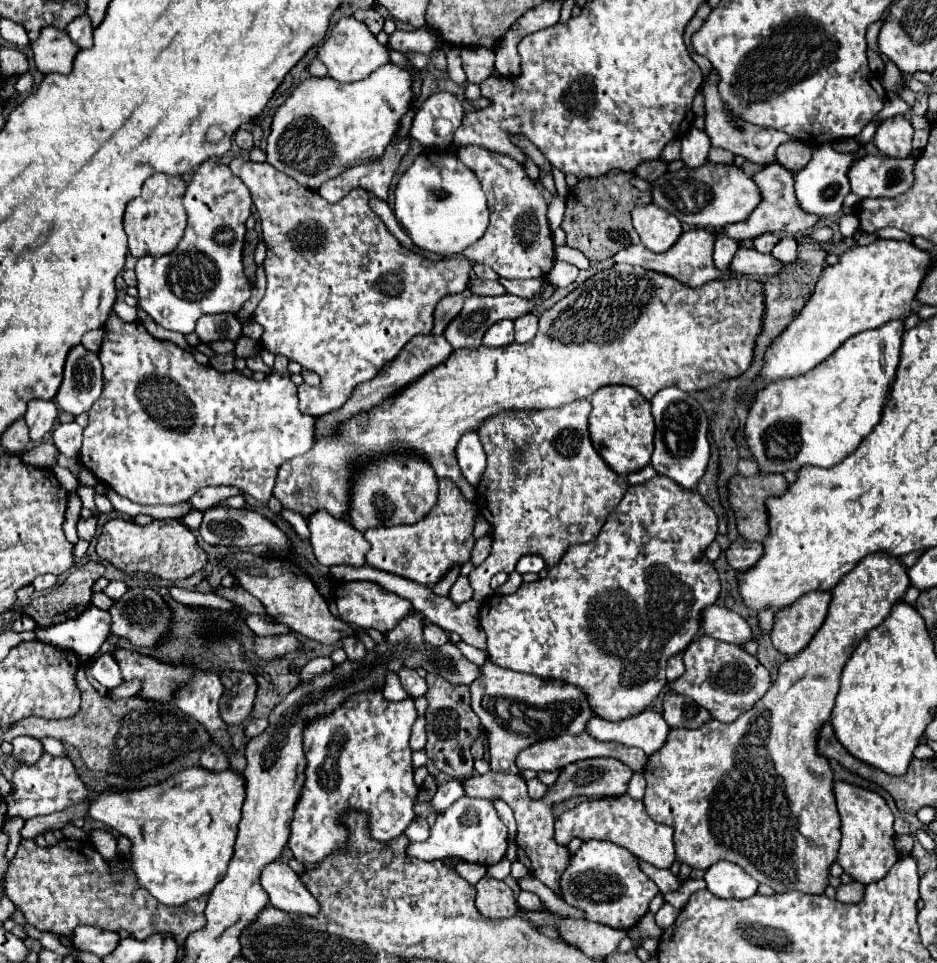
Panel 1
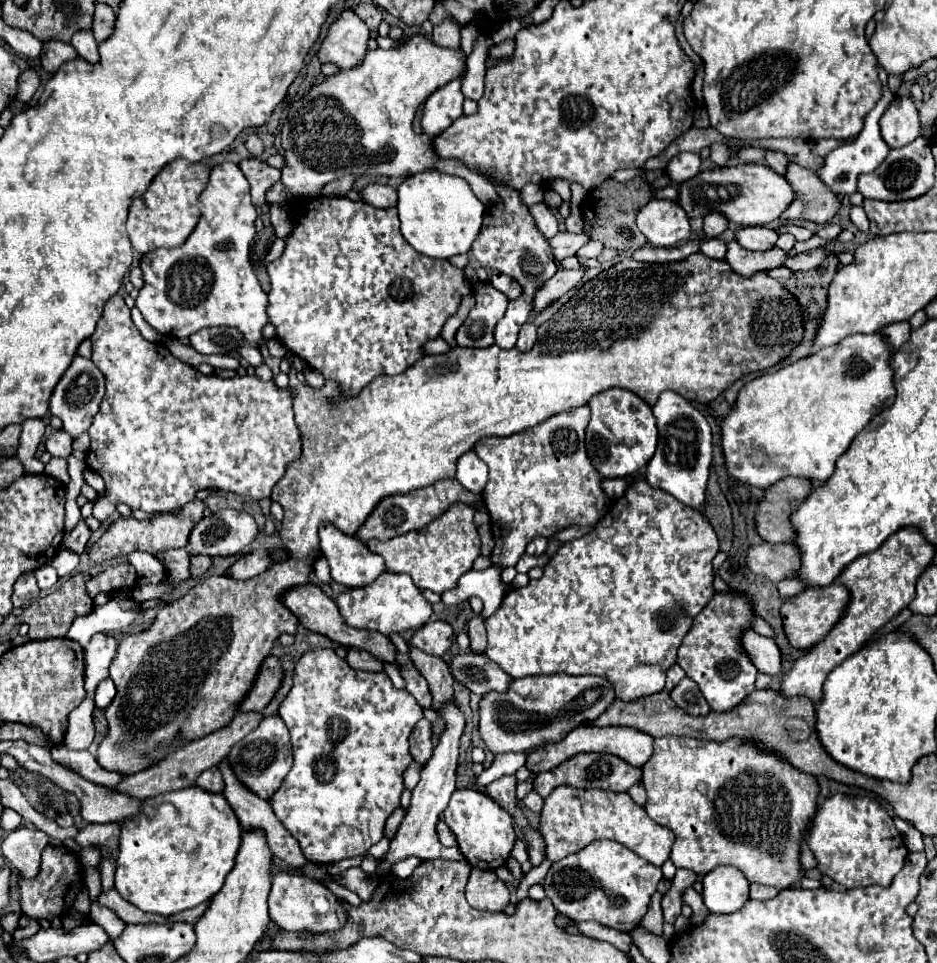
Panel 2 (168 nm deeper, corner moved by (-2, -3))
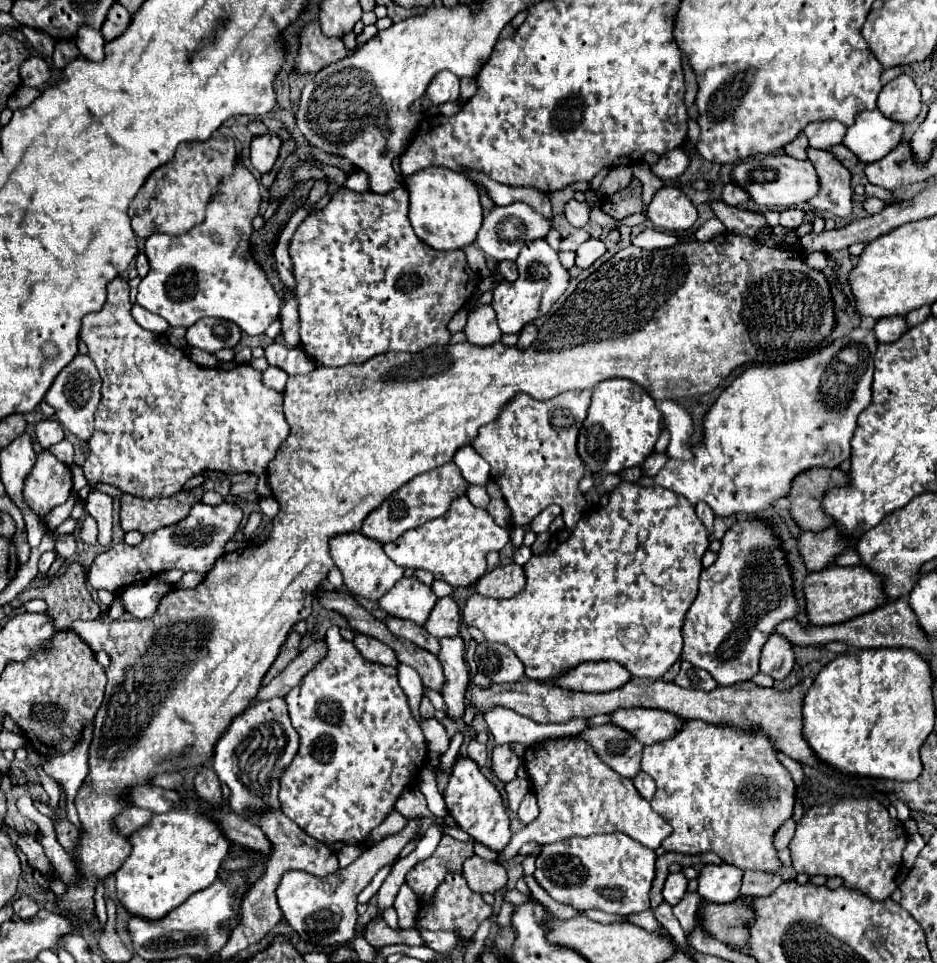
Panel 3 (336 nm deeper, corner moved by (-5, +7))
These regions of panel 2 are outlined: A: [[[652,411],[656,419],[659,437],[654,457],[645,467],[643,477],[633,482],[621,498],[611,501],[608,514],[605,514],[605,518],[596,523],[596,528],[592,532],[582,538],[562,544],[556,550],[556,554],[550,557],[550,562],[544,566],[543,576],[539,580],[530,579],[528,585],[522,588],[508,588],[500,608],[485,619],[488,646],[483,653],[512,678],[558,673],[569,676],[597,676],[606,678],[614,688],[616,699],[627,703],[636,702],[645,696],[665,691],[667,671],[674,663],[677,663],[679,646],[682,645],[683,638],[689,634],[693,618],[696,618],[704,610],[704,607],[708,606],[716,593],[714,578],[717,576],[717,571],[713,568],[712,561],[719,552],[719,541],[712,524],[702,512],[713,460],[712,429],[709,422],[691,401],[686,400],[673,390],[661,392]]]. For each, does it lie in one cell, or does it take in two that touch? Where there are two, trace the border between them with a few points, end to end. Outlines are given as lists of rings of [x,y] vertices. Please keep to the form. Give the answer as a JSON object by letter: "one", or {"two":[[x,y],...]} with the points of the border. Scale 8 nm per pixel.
{"A":{"two":[[642,477],[649,485],[664,489],[684,504],[701,512]]}}

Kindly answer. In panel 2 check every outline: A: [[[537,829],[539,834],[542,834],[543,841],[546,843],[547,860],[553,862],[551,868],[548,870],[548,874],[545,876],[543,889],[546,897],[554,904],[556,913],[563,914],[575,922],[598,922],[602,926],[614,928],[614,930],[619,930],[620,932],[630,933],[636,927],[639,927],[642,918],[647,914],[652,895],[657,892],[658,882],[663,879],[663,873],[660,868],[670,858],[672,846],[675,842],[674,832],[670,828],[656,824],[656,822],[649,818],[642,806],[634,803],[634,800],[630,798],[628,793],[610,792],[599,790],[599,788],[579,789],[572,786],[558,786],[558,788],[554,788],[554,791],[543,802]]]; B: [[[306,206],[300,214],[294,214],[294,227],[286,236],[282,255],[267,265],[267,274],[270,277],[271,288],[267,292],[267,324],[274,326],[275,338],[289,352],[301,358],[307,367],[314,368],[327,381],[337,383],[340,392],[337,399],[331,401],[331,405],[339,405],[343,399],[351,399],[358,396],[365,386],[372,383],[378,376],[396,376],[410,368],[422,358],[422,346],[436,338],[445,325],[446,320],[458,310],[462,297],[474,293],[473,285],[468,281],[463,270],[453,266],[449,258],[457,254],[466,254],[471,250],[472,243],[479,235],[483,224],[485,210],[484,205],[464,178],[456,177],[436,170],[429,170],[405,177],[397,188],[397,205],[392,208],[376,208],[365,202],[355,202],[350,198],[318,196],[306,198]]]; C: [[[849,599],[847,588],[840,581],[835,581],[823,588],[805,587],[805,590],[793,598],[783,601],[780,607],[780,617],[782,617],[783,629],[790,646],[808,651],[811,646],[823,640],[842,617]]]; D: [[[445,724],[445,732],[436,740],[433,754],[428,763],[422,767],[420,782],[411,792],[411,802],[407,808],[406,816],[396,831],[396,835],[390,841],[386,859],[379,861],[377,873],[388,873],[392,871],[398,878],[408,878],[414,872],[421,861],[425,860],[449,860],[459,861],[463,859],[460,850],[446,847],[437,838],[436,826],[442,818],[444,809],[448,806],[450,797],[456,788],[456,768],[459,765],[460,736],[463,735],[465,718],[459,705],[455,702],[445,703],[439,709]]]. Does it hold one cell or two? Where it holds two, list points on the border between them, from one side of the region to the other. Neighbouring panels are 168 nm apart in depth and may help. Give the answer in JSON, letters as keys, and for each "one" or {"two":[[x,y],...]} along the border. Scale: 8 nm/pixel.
{"A":{"two":[[553,862],[578,851],[596,839],[607,838],[626,845],[659,868]]},"B":{"two":[[395,207],[399,219],[399,230],[403,237],[420,253],[430,257],[447,259]]},"C":"one","D":{"two":[[421,860],[417,856],[408,856],[399,859],[390,868],[391,870]]}}

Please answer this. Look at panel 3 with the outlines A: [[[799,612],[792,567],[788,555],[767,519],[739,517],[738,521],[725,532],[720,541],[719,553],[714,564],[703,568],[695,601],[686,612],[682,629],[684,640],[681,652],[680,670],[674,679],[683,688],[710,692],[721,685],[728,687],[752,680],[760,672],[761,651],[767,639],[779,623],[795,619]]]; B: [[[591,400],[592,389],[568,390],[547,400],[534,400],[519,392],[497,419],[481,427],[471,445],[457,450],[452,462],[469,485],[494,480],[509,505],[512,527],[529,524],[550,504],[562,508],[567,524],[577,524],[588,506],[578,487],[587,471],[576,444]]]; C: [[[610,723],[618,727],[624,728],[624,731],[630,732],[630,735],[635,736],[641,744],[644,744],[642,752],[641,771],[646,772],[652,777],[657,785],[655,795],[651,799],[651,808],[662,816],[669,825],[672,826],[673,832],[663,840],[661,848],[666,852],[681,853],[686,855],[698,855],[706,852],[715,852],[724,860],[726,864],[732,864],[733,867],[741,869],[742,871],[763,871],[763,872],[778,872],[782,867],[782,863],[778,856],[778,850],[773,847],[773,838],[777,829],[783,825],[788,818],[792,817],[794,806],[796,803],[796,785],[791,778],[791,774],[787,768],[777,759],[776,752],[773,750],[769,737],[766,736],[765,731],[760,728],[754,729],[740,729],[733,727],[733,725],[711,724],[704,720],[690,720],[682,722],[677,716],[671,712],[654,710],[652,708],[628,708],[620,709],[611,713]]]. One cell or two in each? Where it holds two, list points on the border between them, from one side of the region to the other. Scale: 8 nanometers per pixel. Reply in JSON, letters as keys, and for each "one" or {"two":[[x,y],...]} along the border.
{"A":{"two":[[681,660],[690,661],[698,667],[705,669],[718,684]]},"B":{"two":[[472,445],[488,464],[490,478]]},"C":{"two":[[683,722],[682,726],[673,735],[644,746]]}}

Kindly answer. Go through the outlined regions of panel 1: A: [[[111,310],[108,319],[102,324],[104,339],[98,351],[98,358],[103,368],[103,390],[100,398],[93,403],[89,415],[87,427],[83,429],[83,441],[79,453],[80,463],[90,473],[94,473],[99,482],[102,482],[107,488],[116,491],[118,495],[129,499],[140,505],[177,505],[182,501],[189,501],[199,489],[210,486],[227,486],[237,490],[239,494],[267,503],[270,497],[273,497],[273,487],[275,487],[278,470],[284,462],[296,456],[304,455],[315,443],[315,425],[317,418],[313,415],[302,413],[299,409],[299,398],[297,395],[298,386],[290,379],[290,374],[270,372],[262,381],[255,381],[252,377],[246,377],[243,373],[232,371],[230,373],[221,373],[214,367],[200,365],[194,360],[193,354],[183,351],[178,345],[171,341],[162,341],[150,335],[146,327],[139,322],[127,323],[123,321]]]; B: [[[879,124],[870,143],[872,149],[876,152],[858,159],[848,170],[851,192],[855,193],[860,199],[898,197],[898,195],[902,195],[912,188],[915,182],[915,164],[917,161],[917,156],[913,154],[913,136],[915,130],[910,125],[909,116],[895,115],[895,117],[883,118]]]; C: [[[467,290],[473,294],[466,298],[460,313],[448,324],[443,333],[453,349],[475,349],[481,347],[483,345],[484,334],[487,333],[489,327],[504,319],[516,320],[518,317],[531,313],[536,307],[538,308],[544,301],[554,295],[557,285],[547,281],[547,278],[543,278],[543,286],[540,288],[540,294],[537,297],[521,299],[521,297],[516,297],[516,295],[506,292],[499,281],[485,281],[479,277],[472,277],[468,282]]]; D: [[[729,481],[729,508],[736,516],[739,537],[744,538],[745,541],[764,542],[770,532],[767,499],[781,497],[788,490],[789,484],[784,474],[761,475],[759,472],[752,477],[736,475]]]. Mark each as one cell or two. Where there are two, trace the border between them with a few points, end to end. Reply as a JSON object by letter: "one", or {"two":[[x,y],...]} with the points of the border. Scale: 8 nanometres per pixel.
{"A":"one","B":{"two":[[875,152],[888,154],[893,157],[912,154]]},"C":{"two":[[506,292],[499,295],[472,294]]},"D":"one"}

